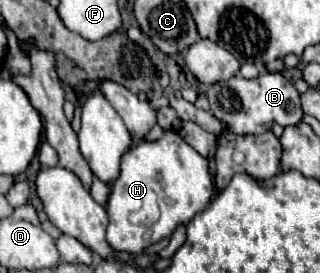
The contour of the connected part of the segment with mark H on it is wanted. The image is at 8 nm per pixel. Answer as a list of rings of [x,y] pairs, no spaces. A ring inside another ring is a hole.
[[[175,129],[163,131],[163,137],[157,141],[139,141],[129,147],[129,151],[121,159],[121,175],[115,179],[111,187],[111,195],[107,201],[109,213],[109,227],[107,227],[107,241],[115,251],[127,251],[139,255],[145,247],[171,237],[179,225],[187,225],[197,213],[205,211],[211,195],[213,195],[213,177],[209,173],[209,161],[199,155]],[[131,215],[159,215],[157,221],[131,221]]]

